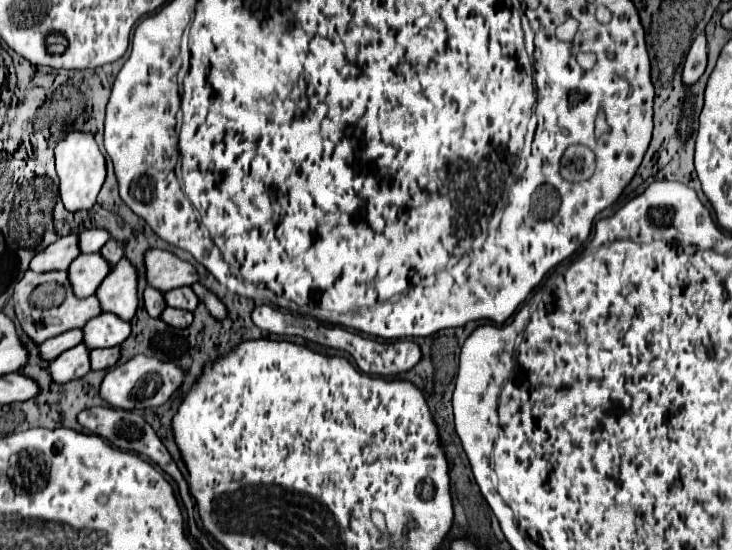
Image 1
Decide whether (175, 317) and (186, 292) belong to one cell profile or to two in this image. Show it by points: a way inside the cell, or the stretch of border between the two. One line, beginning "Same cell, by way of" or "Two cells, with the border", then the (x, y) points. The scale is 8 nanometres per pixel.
Two cells, with the border (167, 306), (180, 308), (191, 312)

